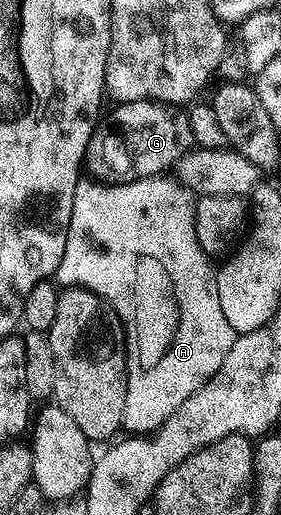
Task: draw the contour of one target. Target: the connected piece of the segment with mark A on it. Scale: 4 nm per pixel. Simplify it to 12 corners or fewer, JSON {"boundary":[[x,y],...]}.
{"boundary":[[175,177],[80,178],[60,288],[127,345],[123,427],[158,431],[233,349]]}

